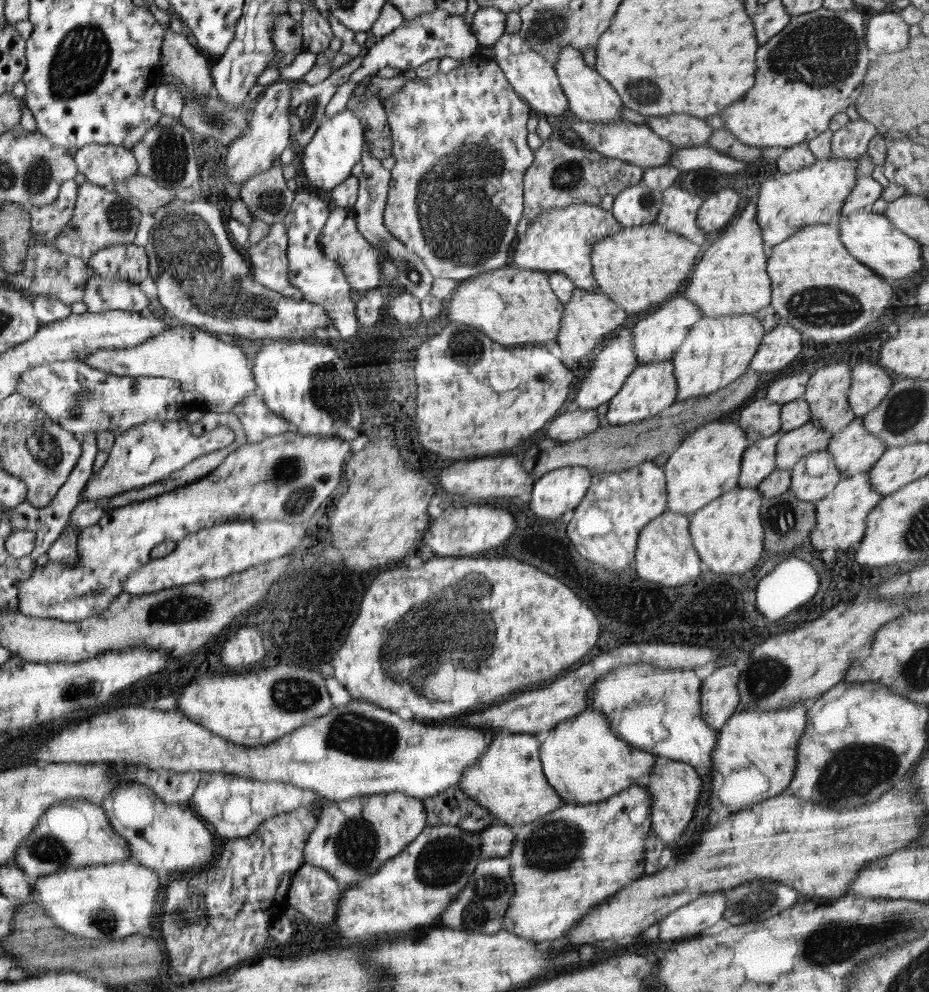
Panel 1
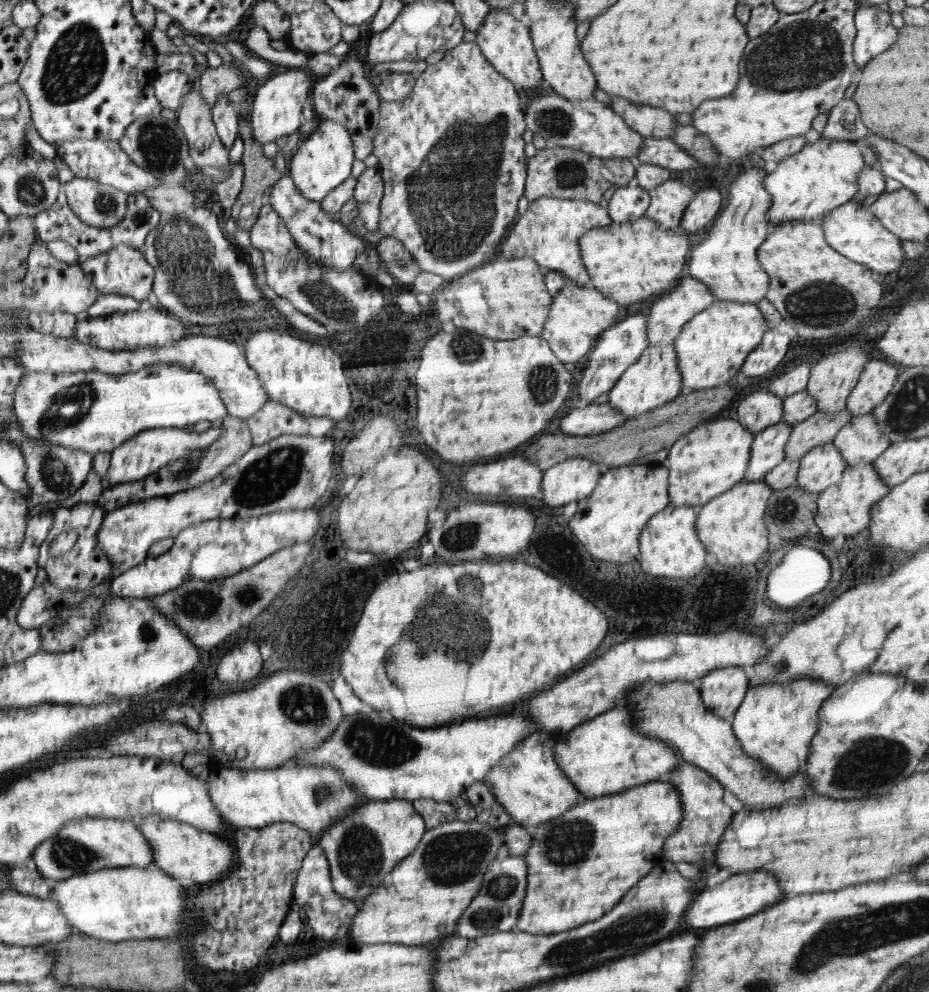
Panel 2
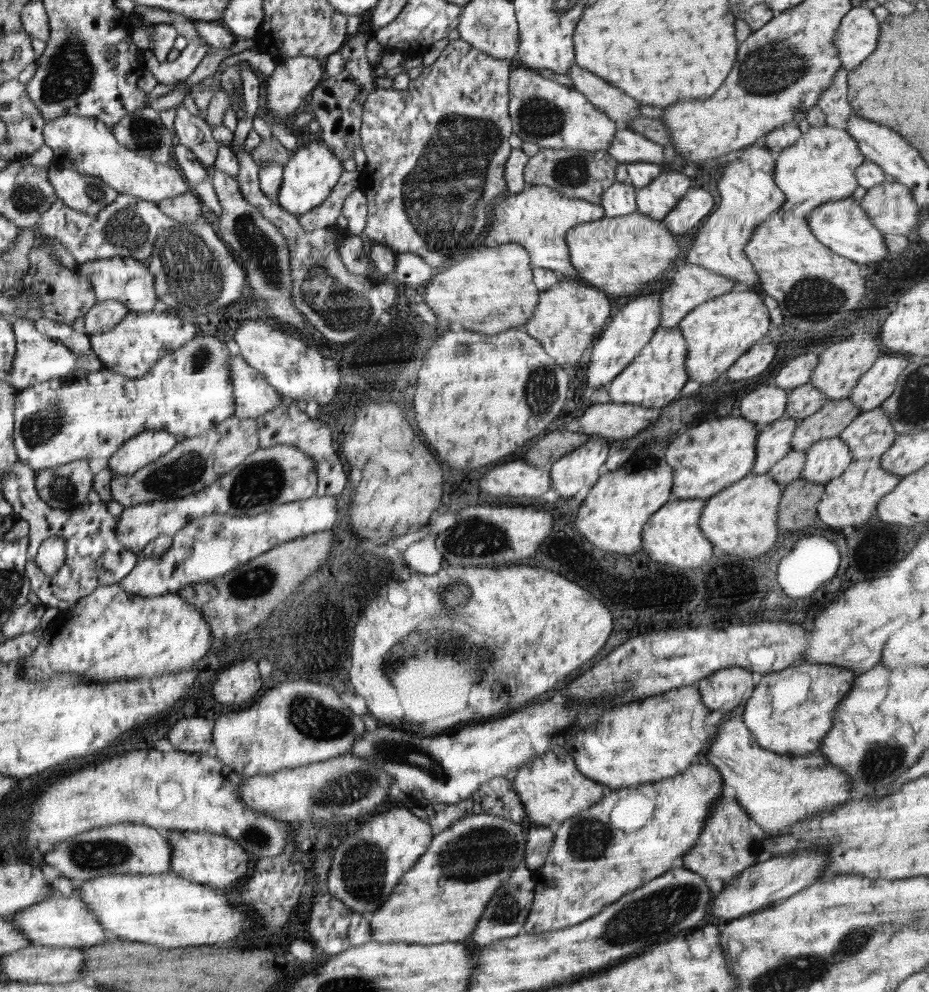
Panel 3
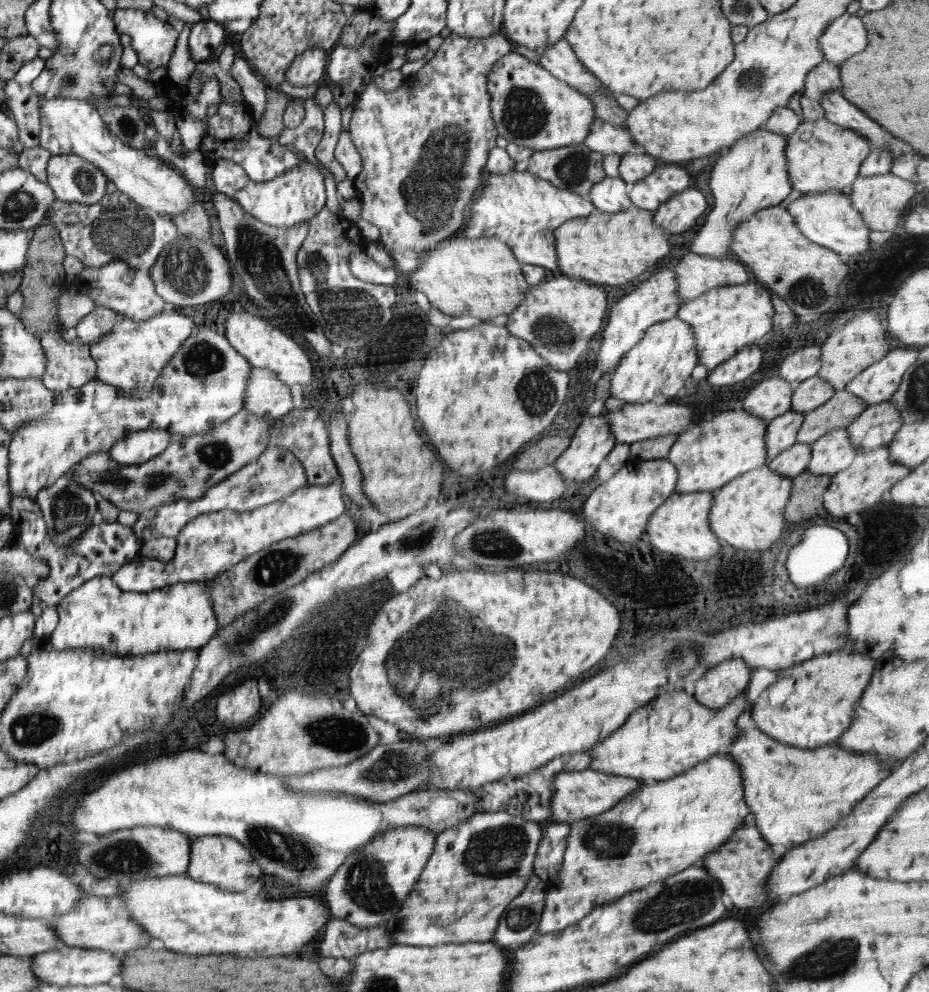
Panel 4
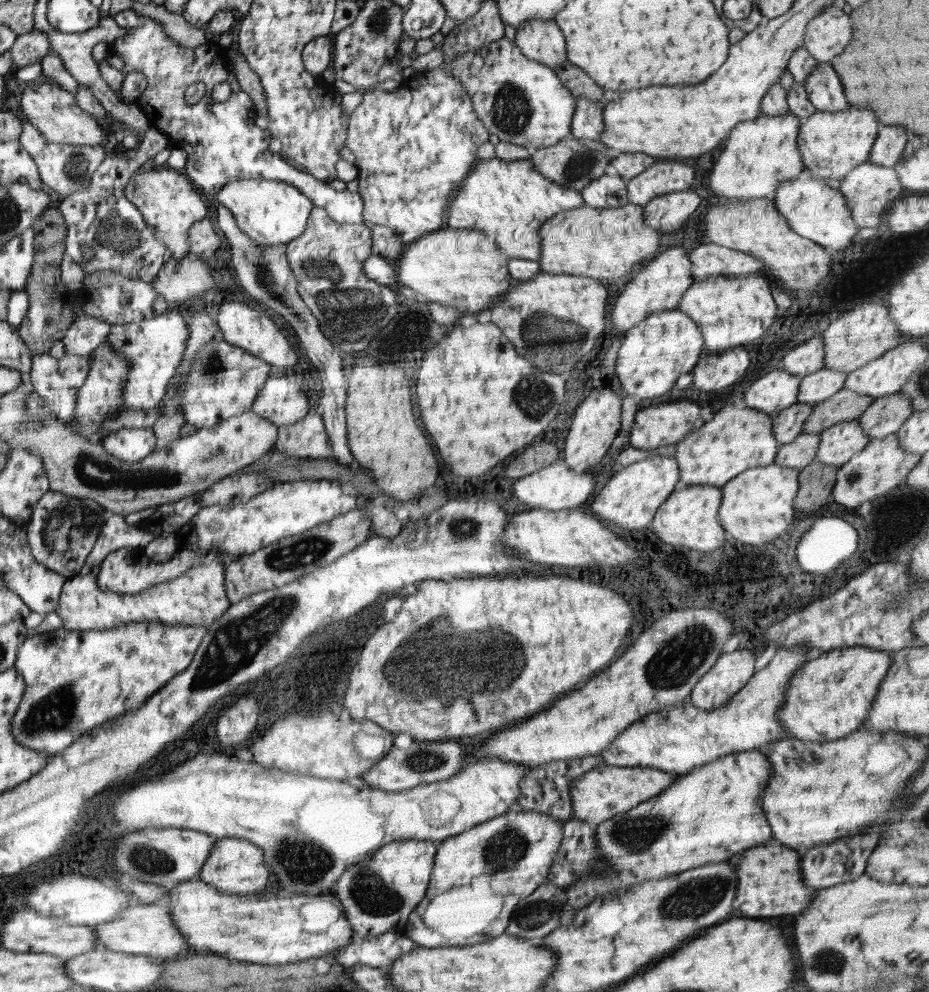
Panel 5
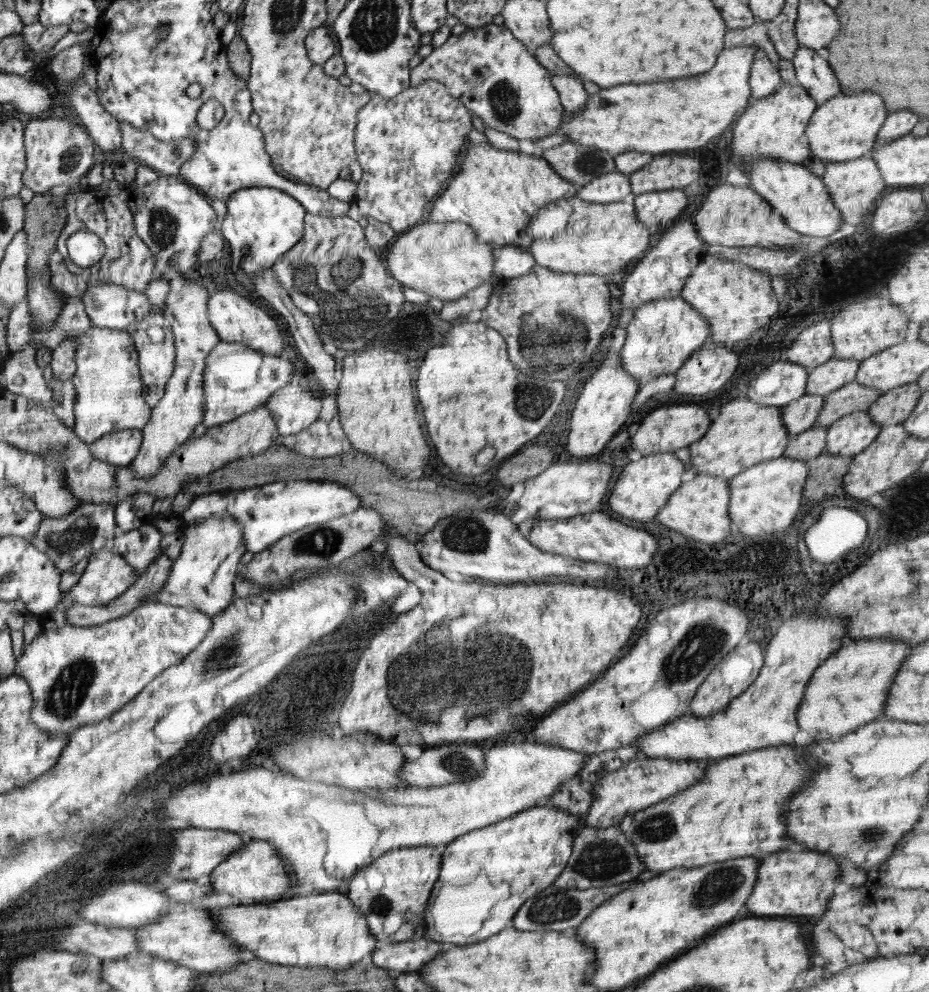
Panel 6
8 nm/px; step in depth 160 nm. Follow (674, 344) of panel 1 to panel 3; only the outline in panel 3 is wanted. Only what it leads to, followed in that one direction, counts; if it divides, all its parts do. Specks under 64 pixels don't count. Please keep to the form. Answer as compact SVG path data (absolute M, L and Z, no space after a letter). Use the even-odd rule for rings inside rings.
M686 261L684 266L676 268L670 286L664 289L664 292L661 294L660 327L676 327L686 314L694 310L695 306L700 306L708 299L716 298L736 288L739 288L736 281L727 279L721 274L716 274L714 271L709 271L703 266L698 266Z

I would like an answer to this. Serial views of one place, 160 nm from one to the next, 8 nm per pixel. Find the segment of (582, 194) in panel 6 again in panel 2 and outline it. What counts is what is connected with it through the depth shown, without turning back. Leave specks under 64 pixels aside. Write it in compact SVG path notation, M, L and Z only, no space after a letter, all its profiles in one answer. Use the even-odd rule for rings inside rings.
M636 180L616 189L610 200L605 203L610 218L617 223L625 223L644 216L649 204L649 191L640 188Z

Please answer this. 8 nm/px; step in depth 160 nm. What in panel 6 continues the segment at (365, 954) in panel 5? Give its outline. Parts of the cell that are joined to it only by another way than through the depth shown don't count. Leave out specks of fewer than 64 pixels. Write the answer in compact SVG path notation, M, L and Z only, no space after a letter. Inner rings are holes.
M414 938L407 942L376 946L370 959L372 964L393 973L414 973L448 948L448 944L438 944L426 938Z

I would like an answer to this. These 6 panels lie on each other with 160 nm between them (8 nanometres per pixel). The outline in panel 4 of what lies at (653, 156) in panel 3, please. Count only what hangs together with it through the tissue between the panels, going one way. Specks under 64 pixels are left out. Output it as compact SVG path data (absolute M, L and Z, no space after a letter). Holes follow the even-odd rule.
M594 117L591 122L589 135L586 135L584 144L596 153L600 154L618 154L622 156L626 153L644 152L640 146L637 146L631 138L629 130L616 126L609 122L604 122L598 117Z

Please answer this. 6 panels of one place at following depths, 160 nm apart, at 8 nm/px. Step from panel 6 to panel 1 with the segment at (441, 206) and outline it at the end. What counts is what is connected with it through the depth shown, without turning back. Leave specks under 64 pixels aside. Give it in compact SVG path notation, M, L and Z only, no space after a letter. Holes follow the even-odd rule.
M572 203L565 207L548 209L528 223L520 240L516 239L512 262L523 269L564 273L572 280L576 289L598 293L600 290L590 260L593 244L598 242L598 239L616 234L620 228L612 212L599 205Z

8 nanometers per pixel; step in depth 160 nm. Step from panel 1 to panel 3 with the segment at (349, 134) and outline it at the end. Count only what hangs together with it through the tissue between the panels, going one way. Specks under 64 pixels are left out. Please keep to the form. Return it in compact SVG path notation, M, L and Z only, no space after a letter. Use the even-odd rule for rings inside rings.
M323 140L302 142L283 166L283 179L278 189L277 203L282 210L299 217L326 200L340 178L342 169L341 159L335 156L334 149L329 148Z

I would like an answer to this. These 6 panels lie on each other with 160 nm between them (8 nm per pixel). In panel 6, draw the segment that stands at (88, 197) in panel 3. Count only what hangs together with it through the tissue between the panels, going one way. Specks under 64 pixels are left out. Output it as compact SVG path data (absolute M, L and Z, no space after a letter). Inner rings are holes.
M50 114L46 118L34 118L24 128L24 150L28 153L28 164L24 172L24 185L33 190L36 195L48 193L54 186L71 184L73 187L81 185L85 176L94 165L94 144L93 138L84 128L69 117L60 114Z

